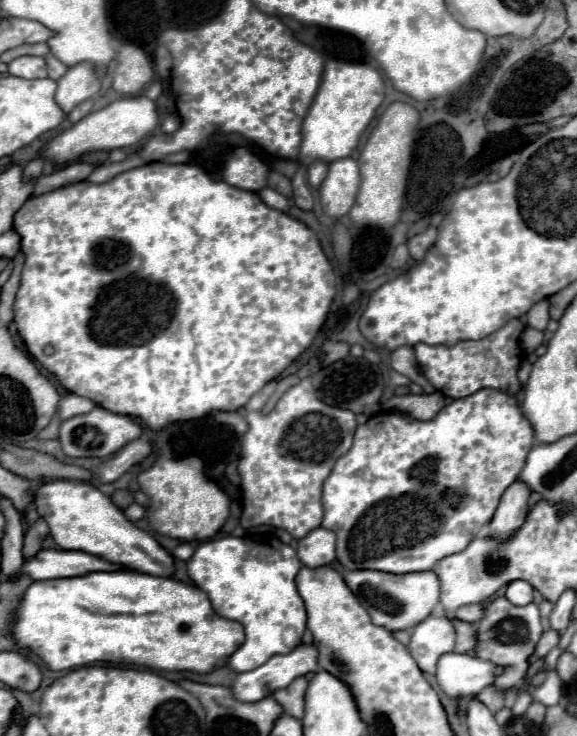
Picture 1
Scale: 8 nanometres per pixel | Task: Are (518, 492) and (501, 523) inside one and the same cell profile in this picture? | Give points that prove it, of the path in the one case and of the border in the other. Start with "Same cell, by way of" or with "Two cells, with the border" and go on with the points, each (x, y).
Same cell, by way of (509, 510)

